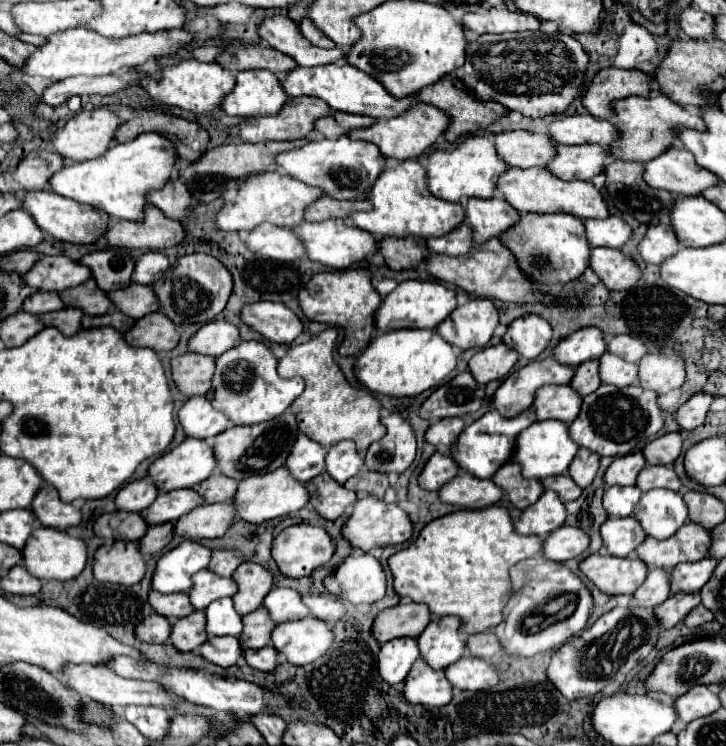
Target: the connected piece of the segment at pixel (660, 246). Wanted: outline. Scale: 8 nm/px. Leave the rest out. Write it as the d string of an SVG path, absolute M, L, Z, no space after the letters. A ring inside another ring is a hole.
M665 223L649 225L645 237L637 245L637 251L643 257L643 261L655 265L659 265L661 259L667 259L669 255L675 255L677 249L679 249L677 237L673 235L673 231L669 231L669 225Z

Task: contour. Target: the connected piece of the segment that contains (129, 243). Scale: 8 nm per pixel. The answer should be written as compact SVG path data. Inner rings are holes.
M147 205L141 221L117 221L111 219L105 231L105 239L111 247L151 249L161 251L177 245L183 239L183 227L179 221L165 217L157 207Z

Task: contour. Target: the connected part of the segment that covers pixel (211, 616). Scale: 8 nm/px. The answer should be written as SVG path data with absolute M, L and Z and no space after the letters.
M223 597L223 599L213 601L205 609L205 615L207 615L209 637L215 637L215 635L239 637L243 631L243 617L235 611L231 597Z

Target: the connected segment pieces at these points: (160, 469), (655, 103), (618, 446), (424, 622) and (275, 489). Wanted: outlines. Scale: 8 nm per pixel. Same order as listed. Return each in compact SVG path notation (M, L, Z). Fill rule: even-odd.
M187 437L181 445L161 455L149 467L149 475L159 485L159 491L197 487L217 467L217 457L211 441Z
M633 95L611 103L611 109L613 109L613 125L617 129L617 139L609 145L609 151L615 159L623 159L623 161L643 163L661 155L661 151L665 151L665 147L669 147L673 141L673 135L669 135L669 131L675 125L701 127L699 115L691 115L671 99L665 99L665 95L659 95L659 97Z
M603 383L597 391L583 397L581 413L569 425L569 431L573 439L577 439L577 445L587 447L599 455L617 457L641 451L645 443L663 429L665 423L657 397L659 395L655 391L641 391L639 395L639 385L613 387Z
M399 603L377 615L373 623L373 635L379 643L387 643L395 637L419 637L431 623L431 611L421 603Z
M279 467L277 471L269 473L269 475L253 475L249 479L243 479L239 483L237 495L233 499L233 505L237 507L239 519L249 521L249 523L263 523L275 517L285 517L291 515L299 509L303 509L311 499L311 491L307 489L305 483L293 479L293 475L289 473L287 467Z

